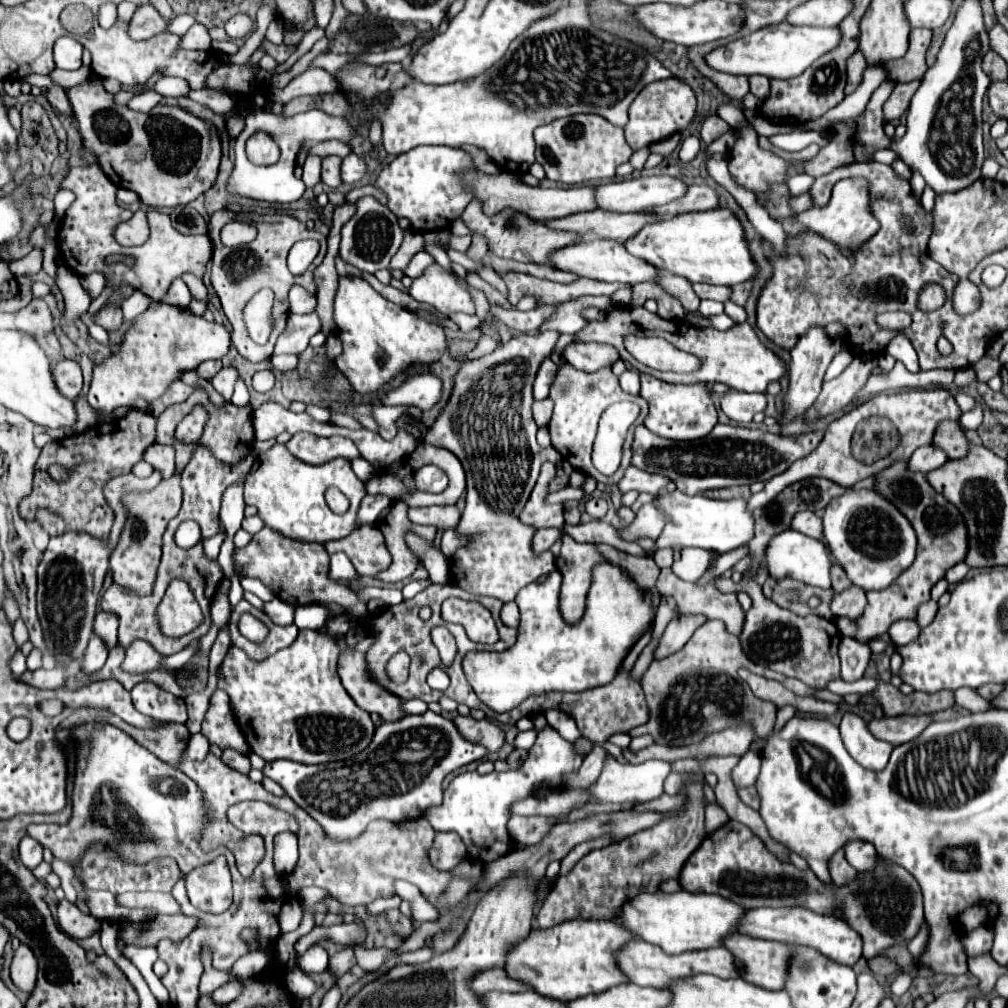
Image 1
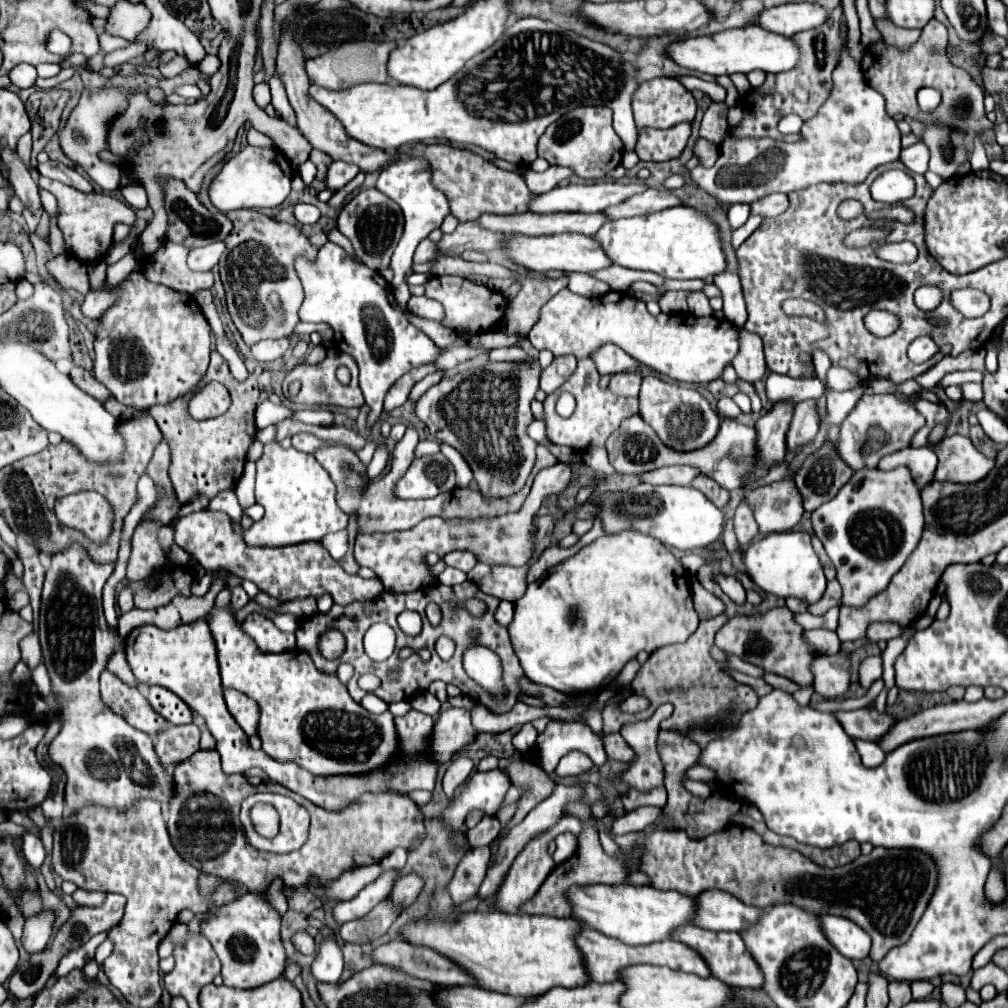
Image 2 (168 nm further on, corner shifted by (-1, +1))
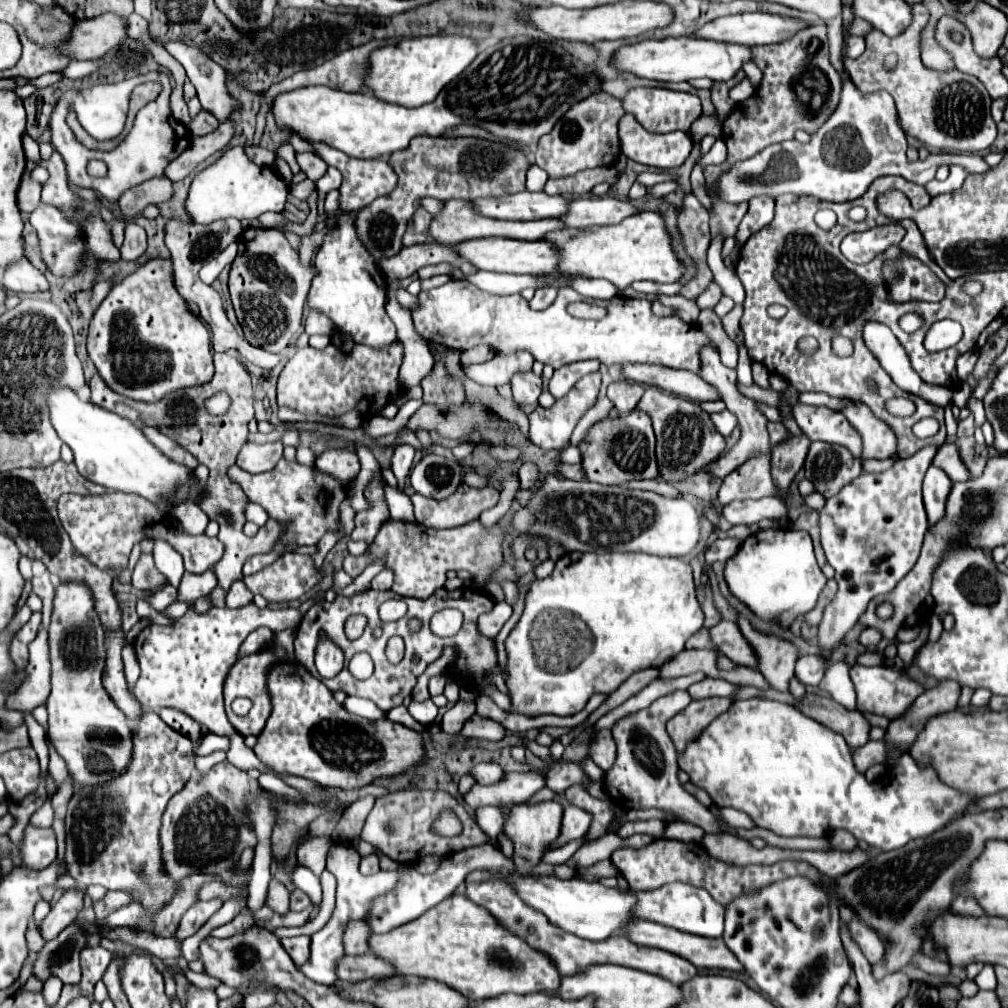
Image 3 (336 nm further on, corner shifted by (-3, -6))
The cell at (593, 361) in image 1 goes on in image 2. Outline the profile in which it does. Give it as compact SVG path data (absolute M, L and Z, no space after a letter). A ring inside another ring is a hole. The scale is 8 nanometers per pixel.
M604 344L596 352L590 354L590 360L596 364L596 370L604 374L616 374L622 370L630 370L636 366L636 360L632 360L624 350L620 350L614 344Z

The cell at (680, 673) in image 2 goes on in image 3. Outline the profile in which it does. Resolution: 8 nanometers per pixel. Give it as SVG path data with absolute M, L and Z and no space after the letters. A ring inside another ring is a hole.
M700 629L698 633L694 633L688 641L686 641L686 649L714 649L714 645L710 643L710 635L708 629Z

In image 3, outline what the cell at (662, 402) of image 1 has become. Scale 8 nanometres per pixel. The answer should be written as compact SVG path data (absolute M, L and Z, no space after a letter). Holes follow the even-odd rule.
M646 387L646 393L640 399L638 409L646 411L652 417L654 433L658 439L656 443L658 471L660 479L664 481L684 481L696 475L704 465L716 461L726 449L726 441L716 431L714 423L710 423L710 415L702 411L700 405L694 401L660 391L656 387Z

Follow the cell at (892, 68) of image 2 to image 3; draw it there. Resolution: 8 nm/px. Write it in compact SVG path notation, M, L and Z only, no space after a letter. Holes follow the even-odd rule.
M912 3L912 23L910 27L900 33L898 37L886 37L880 31L868 31L866 33L866 51L858 59L846 59L846 69L850 77L854 79L854 85L860 93L864 91L888 91L898 107L900 125L902 131L914 139L918 139L922 145L926 145L932 151L948 151L948 153L980 153L982 149L988 149L996 139L996 123L990 115L990 95L982 81L978 81L974 75L962 73L958 69L950 71L934 71L928 69L920 61L920 31L928 23L928 11L922 3Z

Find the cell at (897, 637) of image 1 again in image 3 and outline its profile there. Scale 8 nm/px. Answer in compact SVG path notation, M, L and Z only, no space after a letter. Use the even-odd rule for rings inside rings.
M872 627L862 629L862 633L860 633L860 637L858 637L860 645L864 645L864 647L874 647L874 645L878 645L880 639L882 639L880 631L878 631L878 629L872 629Z

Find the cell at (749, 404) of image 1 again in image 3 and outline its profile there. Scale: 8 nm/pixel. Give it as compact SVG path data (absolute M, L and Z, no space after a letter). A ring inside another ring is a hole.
M718 411L718 413L712 413L710 415L710 419L712 419L712 423L716 425L716 429L724 435L724 437L728 437L732 431L734 431L734 427L738 425L738 421L734 419L734 415L730 413L730 411Z

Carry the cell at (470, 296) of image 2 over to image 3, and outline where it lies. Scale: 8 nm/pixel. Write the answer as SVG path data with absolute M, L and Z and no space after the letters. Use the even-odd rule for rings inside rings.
M450 279L432 291L420 291L418 307L410 313L416 333L430 343L440 343L456 351L466 351L482 343L492 347L496 355L526 349L536 361L552 365L554 369L582 359L598 359L604 365L656 363L698 373L698 351L702 343L714 345L698 327L684 323L680 317L654 315L652 303L644 299L618 295L612 301L590 301L608 309L608 315L600 321L570 317L566 305L572 301L582 301L582 295L572 289L560 289L556 301L548 309L532 311L522 295L494 297L486 295L466 279Z

